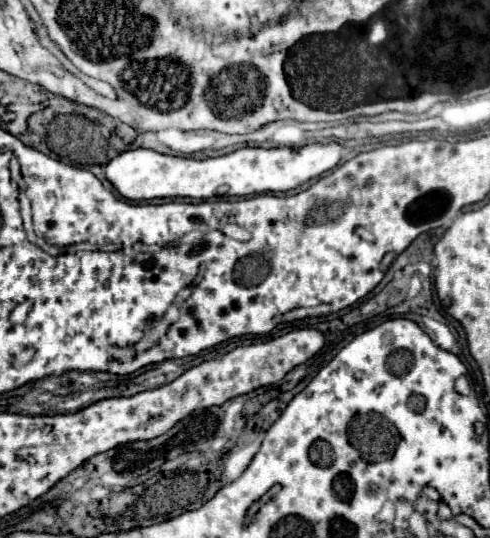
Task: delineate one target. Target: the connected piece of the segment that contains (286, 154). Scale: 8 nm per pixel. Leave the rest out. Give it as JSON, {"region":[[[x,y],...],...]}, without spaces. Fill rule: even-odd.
{"region":[[[305,145],[301,149],[277,147],[277,149],[237,149],[229,155],[213,159],[183,159],[161,155],[151,149],[135,149],[117,155],[107,163],[105,177],[107,181],[131,201],[157,199],[157,197],[193,197],[193,199],[211,199],[211,197],[245,197],[255,193],[279,193],[295,189],[307,183],[313,177],[321,177],[331,171],[341,161],[341,145]]]}

